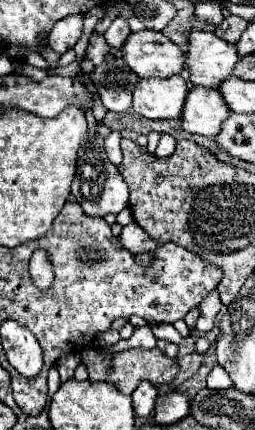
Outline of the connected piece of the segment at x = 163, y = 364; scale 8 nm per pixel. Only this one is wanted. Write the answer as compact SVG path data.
M87 348L87 350L81 352L81 360L89 370L89 380L93 380L93 382L109 382L117 390L121 390L123 394L133 394L137 384L143 382L143 380L149 380L155 386L169 384L179 372L179 364L173 358L165 356L159 348L151 348L151 350L133 348L133 350L119 352L119 354L99 354L95 348Z

